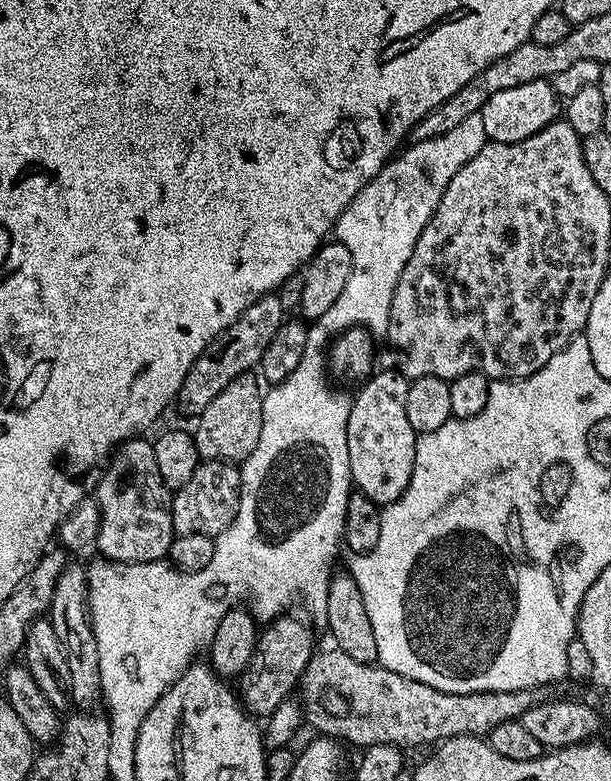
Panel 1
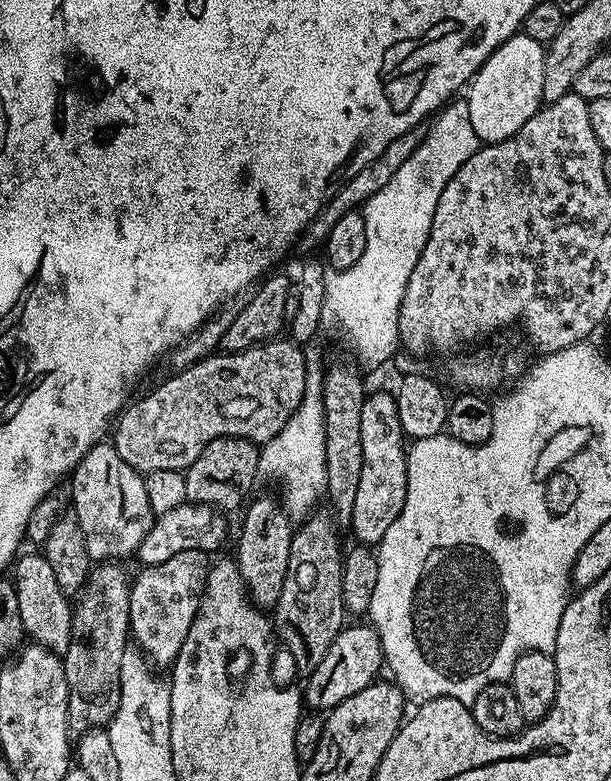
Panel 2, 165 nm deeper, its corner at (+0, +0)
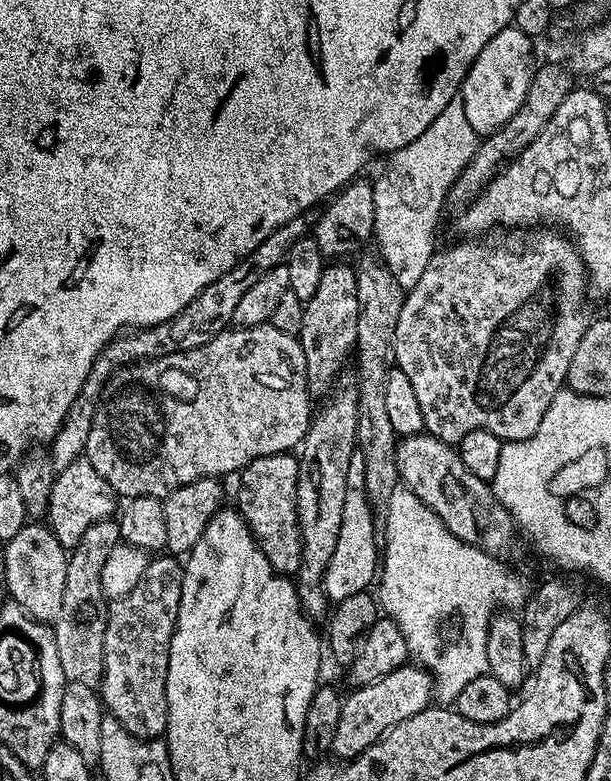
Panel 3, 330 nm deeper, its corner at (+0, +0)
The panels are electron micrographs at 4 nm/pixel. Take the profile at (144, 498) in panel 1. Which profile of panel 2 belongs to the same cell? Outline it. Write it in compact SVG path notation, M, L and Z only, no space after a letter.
M99 447L91 448L82 458L82 462L78 462L78 466L70 473L72 508L76 511L74 519L84 535L89 557L96 562L116 562L121 559L119 556L131 557L136 552L142 538L146 538L150 530L154 513L150 510L150 502L146 498L144 476L126 462L122 462L119 456L100 456L100 451Z

